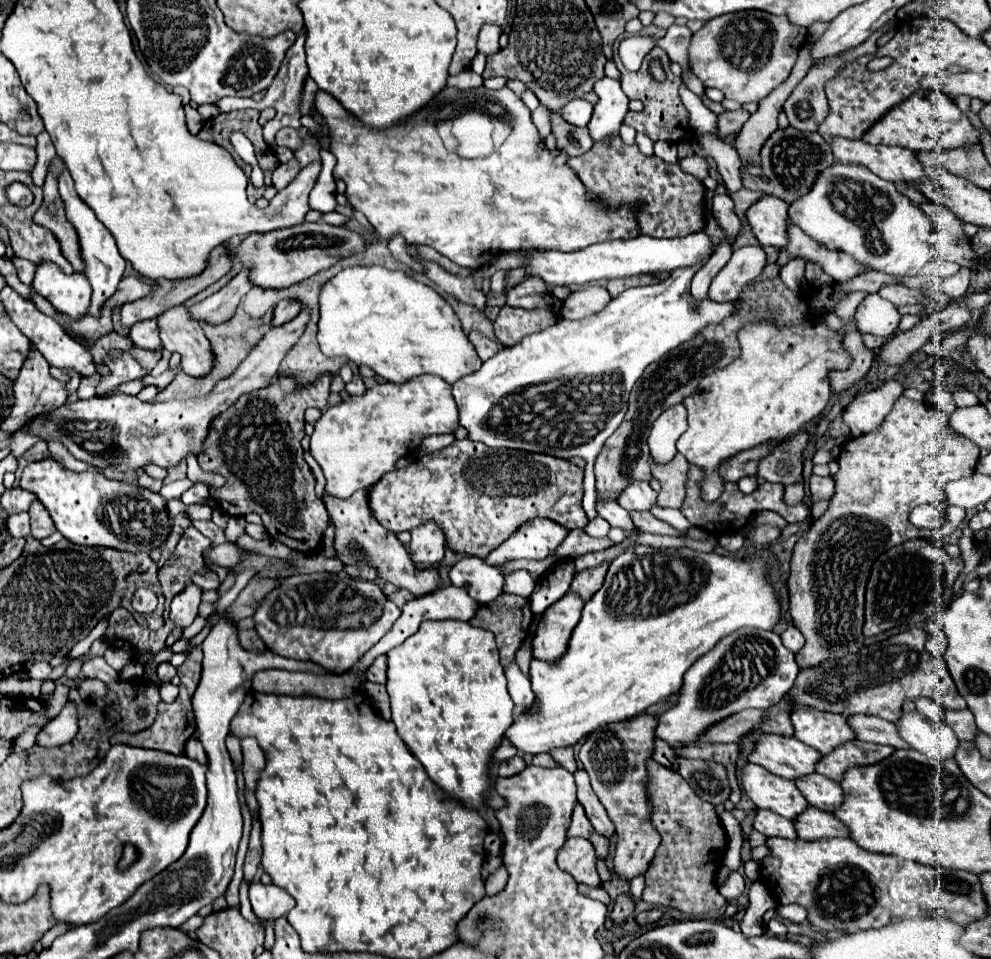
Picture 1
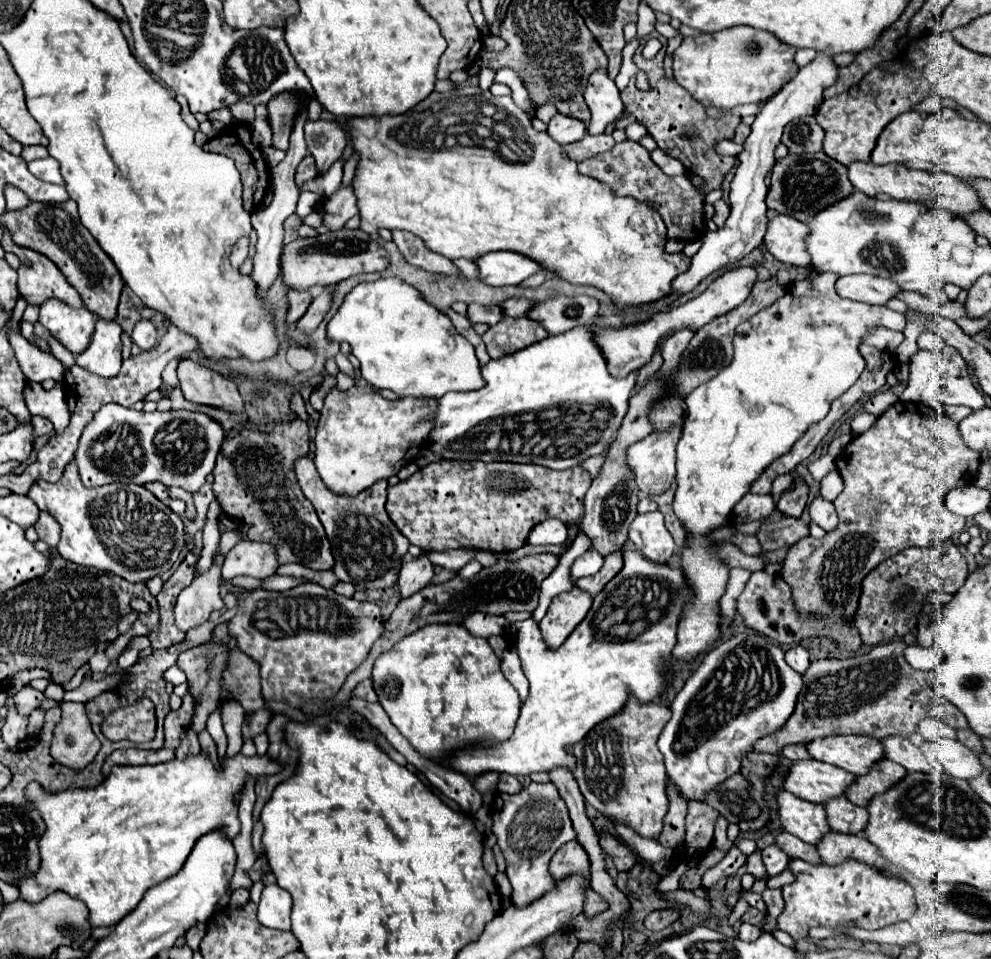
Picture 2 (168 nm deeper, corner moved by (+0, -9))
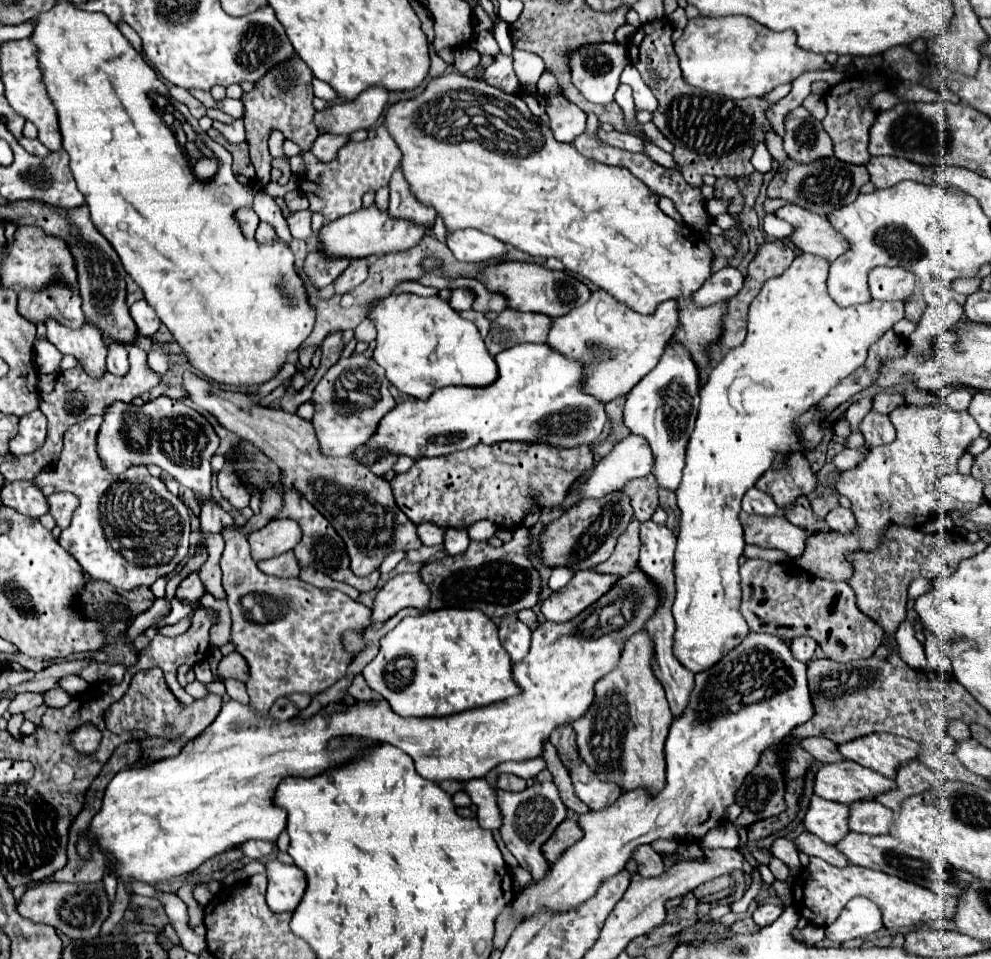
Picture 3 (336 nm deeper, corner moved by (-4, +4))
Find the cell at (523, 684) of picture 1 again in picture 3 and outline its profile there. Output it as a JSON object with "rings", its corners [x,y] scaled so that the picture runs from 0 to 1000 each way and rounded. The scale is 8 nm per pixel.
{"rings":[[[511,642],[505,649],[505,669],[515,682],[517,690],[523,692],[533,682],[535,676],[535,655],[527,651],[521,642]]]}

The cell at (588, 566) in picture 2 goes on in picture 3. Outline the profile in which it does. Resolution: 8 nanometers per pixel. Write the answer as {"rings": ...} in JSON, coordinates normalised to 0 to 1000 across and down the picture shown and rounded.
{"rings":[[[561,590],[557,594],[555,607],[553,607],[555,615],[565,615],[567,611],[571,611],[577,605],[577,601],[579,601],[579,594],[575,590]]]}

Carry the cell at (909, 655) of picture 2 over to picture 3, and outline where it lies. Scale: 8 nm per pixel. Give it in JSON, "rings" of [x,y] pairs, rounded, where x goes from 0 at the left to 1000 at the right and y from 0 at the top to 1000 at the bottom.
{"rings":[[[910,649],[908,655],[904,657],[904,669],[906,669],[906,680],[912,686],[912,690],[924,699],[934,699],[936,688],[932,684],[932,674],[924,667],[922,655],[916,649]]]}

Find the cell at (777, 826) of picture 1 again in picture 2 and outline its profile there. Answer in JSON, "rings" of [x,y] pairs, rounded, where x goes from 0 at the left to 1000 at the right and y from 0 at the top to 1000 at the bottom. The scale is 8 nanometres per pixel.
{"rings":[[[793,867],[783,873],[783,881],[785,881],[797,896],[811,896],[811,898],[815,898],[815,900],[829,900],[829,896],[827,896],[827,892],[825,892],[825,887],[823,887],[821,881],[815,881],[815,879],[811,879],[809,875],[805,875],[805,873],[801,873],[801,871],[793,869]]]}

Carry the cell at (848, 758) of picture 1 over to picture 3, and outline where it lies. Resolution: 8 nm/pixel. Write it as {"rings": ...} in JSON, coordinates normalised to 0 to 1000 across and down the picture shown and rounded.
{"rings":[[[916,792],[916,795],[908,797],[908,801],[904,803],[902,815],[904,815],[904,822],[900,822],[892,828],[886,828],[882,832],[884,836],[896,840],[898,845],[904,845],[904,840],[908,840],[908,832],[916,832],[916,828],[928,828],[928,826],[936,824],[936,820],[940,820],[940,815],[947,815],[947,811],[930,795]]]}

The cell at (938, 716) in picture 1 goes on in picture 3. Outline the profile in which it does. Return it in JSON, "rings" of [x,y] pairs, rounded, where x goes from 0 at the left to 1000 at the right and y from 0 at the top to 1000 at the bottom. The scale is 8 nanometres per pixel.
{"rings":[[[957,749],[957,751],[955,751],[955,761],[957,761],[957,765],[959,765],[963,772],[973,772],[973,770],[979,770],[977,755],[973,755],[971,751]]]}

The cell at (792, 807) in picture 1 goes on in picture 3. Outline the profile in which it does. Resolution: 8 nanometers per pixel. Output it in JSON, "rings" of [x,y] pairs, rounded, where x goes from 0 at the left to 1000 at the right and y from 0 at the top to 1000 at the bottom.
{"rings":[[[821,828],[811,851],[811,861],[831,878],[844,880],[856,868],[856,840],[836,836]]]}

